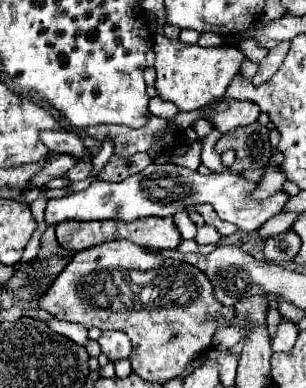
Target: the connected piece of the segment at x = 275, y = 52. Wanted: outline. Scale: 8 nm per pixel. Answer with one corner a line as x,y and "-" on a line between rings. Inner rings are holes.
278,43
274,49
270,49
268,57
266,57
264,61
260,61
260,69
258,69
258,73
254,75
252,83
254,83
254,85
266,83
266,81
278,71
278,67
282,65
282,61
284,61
288,49
290,49
290,43

